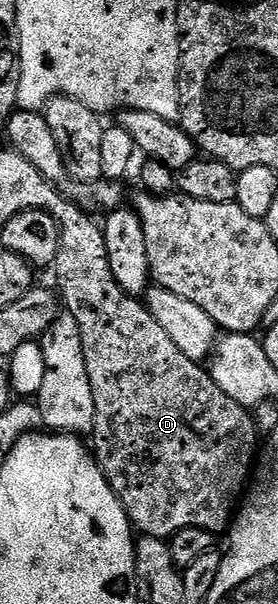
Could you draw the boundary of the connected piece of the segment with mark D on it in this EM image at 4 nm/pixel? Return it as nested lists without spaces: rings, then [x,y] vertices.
[[[32,172],[30,178],[32,179],[31,207],[53,216],[60,227],[60,249],[54,265],[57,284],[55,284],[55,287],[58,289],[58,295],[66,312],[73,315],[75,321],[78,322],[78,331],[81,334],[86,373],[89,374],[90,389],[93,391],[94,410],[96,411],[96,425],[90,435],[90,444],[94,449],[94,455],[96,461],[100,464],[100,469],[110,482],[114,494],[122,502],[126,514],[132,519],[133,529],[137,533],[153,536],[159,540],[168,540],[174,534],[178,534],[178,530],[190,530],[191,528],[210,530],[217,534],[223,533],[223,528],[225,527],[225,531],[233,523],[242,503],[242,497],[249,487],[250,477],[254,472],[254,461],[258,456],[258,444],[256,448],[258,433],[256,423],[252,421],[252,412],[247,408],[238,406],[238,402],[234,402],[234,398],[229,398],[223,392],[222,386],[218,386],[218,382],[214,382],[211,371],[203,363],[186,358],[186,354],[182,354],[182,350],[178,350],[178,345],[170,338],[170,334],[166,334],[166,330],[162,330],[158,318],[154,318],[154,314],[150,314],[148,305],[143,299],[126,294],[122,290],[122,286],[118,286],[118,282],[114,278],[114,270],[110,270],[110,258],[106,254],[106,238],[104,237],[103,227],[97,221],[95,224],[84,213],[87,211],[81,205],[65,195],[55,184],[50,183],[45,176]]]

